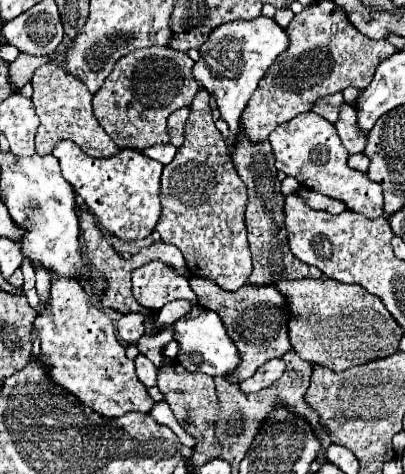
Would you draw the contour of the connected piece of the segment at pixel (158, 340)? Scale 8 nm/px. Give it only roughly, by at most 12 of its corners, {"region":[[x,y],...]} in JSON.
{"region":[[174,327],[162,329],[138,343],[150,361],[160,365],[160,349],[174,339]]}

